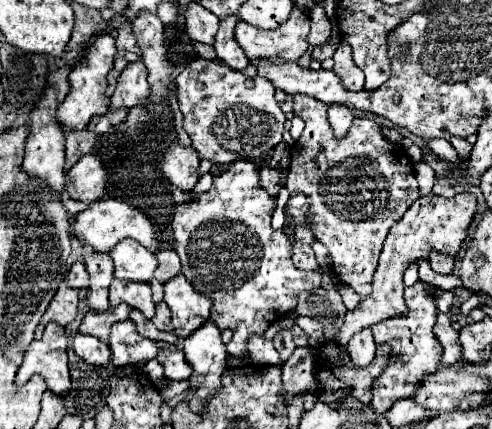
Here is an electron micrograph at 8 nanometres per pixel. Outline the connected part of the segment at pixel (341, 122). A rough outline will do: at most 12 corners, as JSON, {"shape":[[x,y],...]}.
{"shape":[[344,104],[328,108],[334,136],[348,134],[354,114]]}

